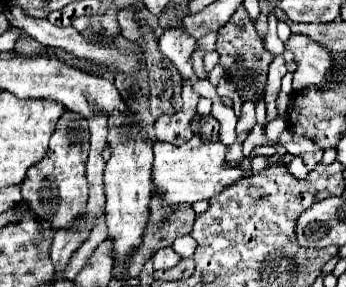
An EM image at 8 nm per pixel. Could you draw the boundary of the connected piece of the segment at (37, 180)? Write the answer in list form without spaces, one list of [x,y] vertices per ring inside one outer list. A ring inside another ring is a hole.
[[[66,110],[56,124],[50,138],[46,158],[28,170],[26,180],[20,184],[22,198],[30,210],[52,228],[72,228],[72,220],[84,212],[88,202],[88,182],[86,182],[86,158],[88,158],[88,122],[84,116]]]

